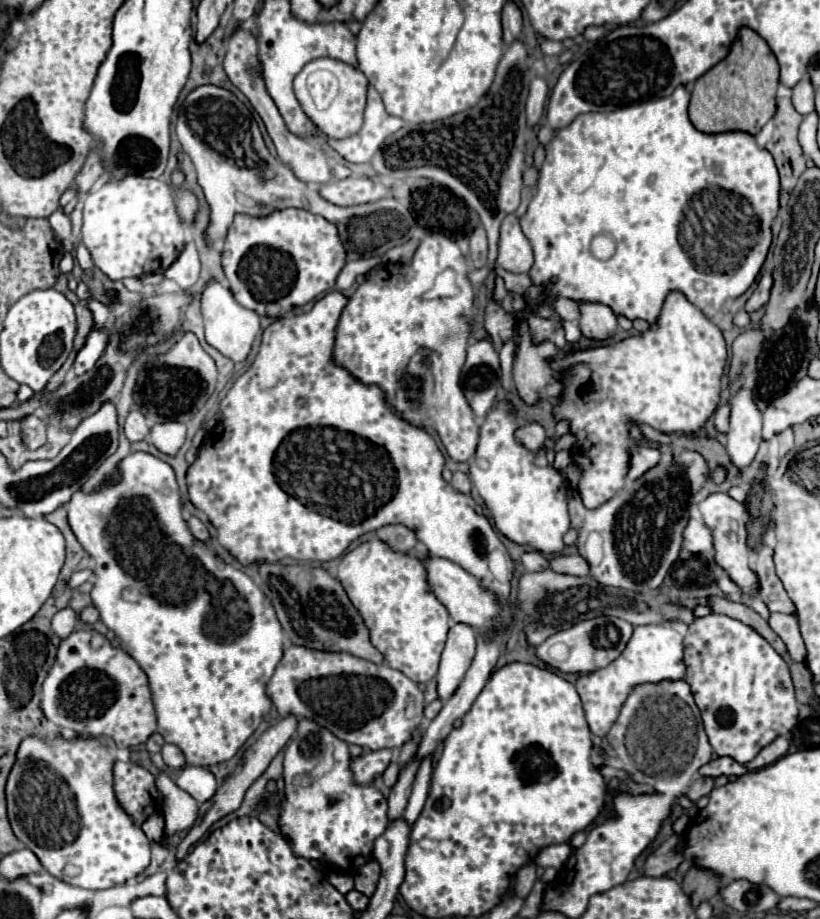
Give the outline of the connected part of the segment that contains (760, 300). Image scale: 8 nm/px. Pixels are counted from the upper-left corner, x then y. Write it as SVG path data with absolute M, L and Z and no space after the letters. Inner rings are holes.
M771 271L763 273L759 283L757 283L757 289L753 291L753 295L749 297L747 305L745 305L745 311L753 313L757 311L759 307L763 307L767 301L769 301L769 295L771 295L771 287L773 287L773 277L771 277Z

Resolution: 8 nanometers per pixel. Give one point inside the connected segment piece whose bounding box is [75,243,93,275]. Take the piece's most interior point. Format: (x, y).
(83, 257)

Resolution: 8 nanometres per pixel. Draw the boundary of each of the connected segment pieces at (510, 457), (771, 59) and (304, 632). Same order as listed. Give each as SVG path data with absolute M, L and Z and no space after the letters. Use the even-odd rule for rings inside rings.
M501 399L487 415L479 429L479 443L473 461L469 463L469 479L487 503L495 527L511 541L529 545L543 555L559 555L565 547L563 535L569 529L569 487L561 473L553 467L537 467L533 463L535 453L515 441L515 429L519 423L509 415L513 407Z
M741 27L729 55L695 81L689 117L703 133L745 131L755 135L775 115L777 85L779 65L773 51L753 29Z
M263 563L259 567L261 589L271 599L275 613L293 645L315 651L349 653L373 663L383 663L383 655L371 645L367 627L359 611L351 605L343 585L323 567Z

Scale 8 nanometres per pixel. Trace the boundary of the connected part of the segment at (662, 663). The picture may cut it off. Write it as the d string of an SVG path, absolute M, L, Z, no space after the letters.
M641 625L635 627L631 641L625 651L607 667L589 675L581 675L577 681L577 693L583 701L587 723L591 731L599 737L607 735L615 717L619 715L619 705L623 705L627 693L643 681L661 681L661 679L679 679L685 677L683 663L683 637L677 629L669 625Z

